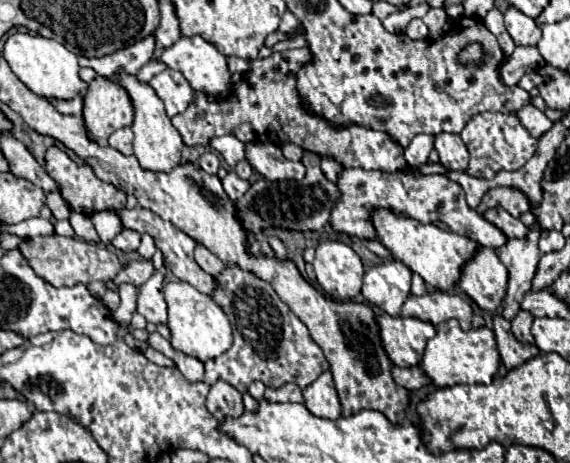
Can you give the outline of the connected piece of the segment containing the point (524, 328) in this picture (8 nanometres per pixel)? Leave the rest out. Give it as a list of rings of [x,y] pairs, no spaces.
[[[518,311],[518,315],[510,321],[512,323],[512,333],[522,345],[532,345],[534,343],[534,337],[530,333],[532,321],[534,321],[534,317],[530,313],[524,313],[524,311]]]

